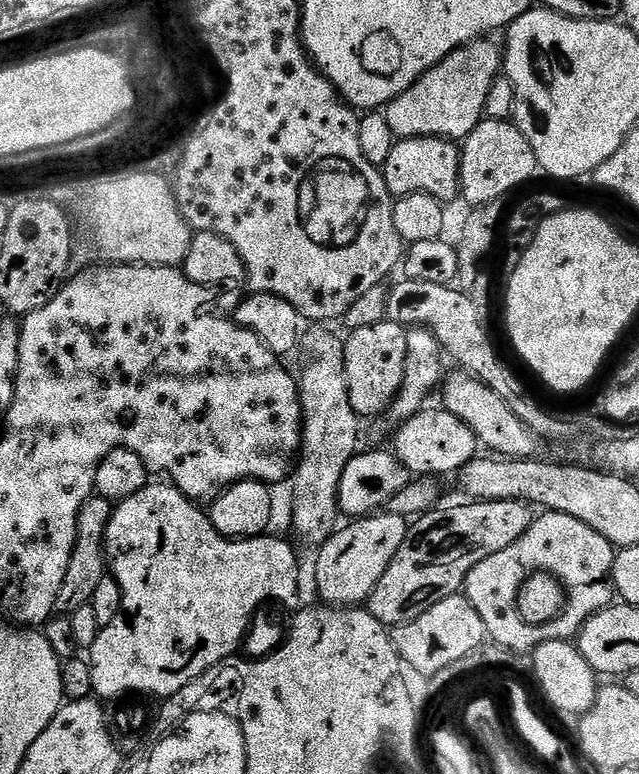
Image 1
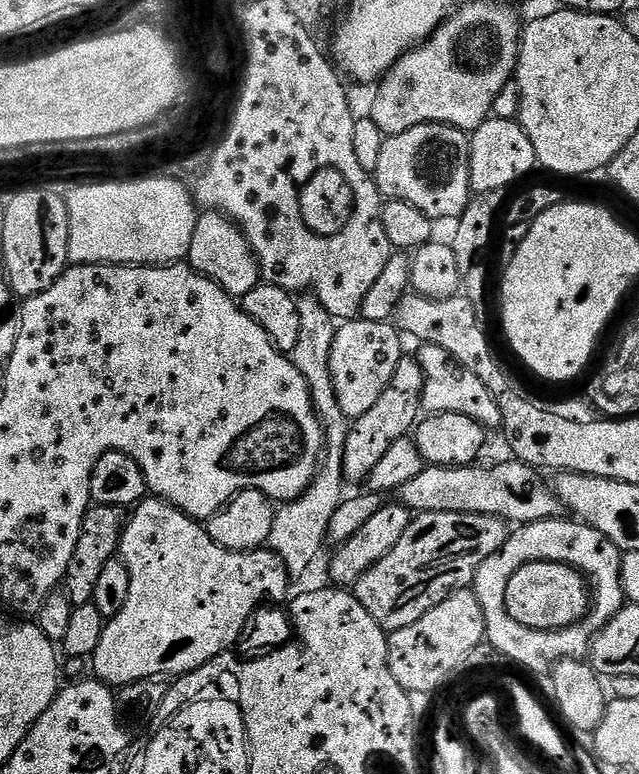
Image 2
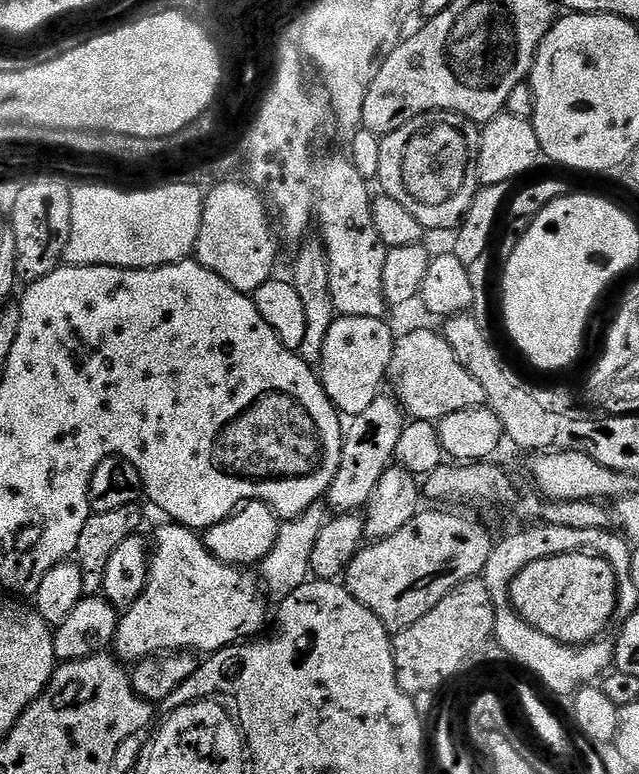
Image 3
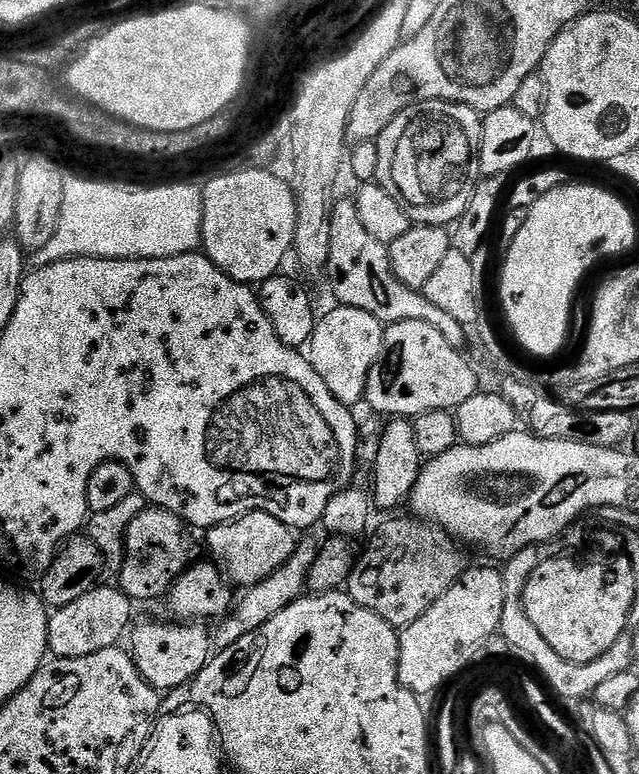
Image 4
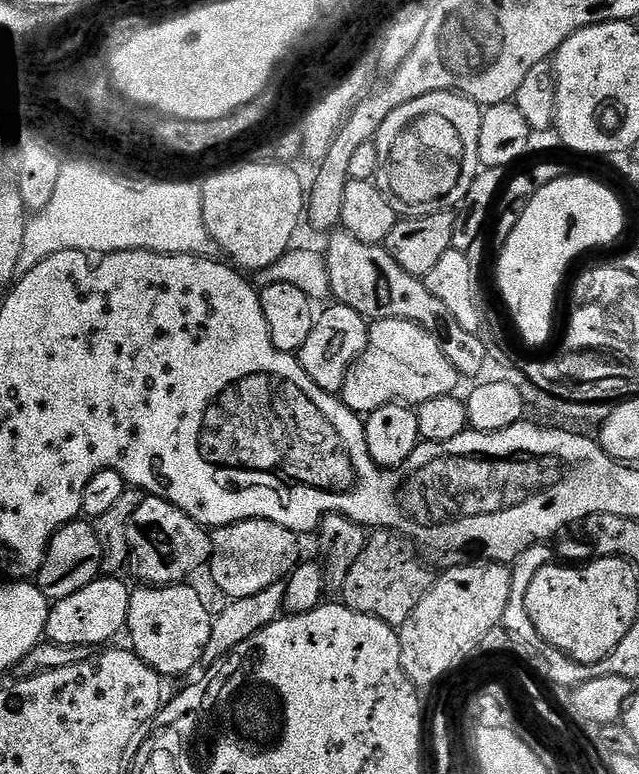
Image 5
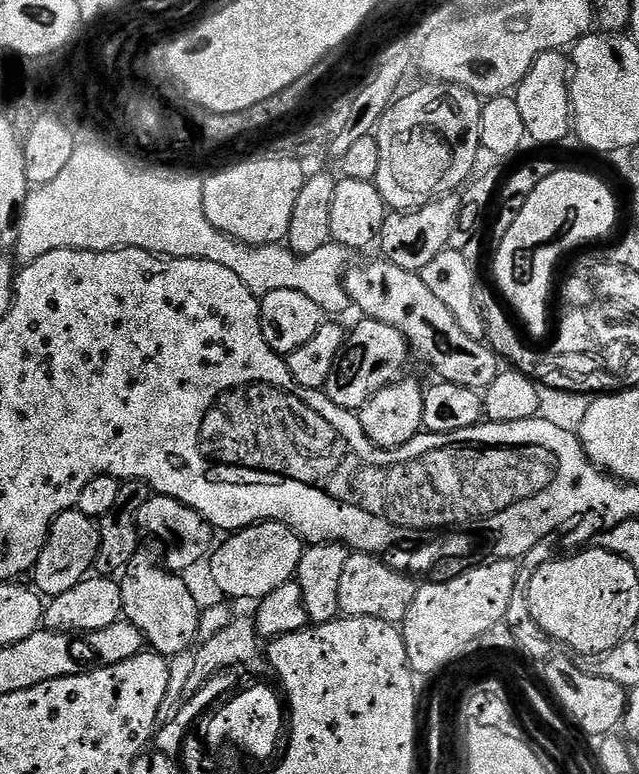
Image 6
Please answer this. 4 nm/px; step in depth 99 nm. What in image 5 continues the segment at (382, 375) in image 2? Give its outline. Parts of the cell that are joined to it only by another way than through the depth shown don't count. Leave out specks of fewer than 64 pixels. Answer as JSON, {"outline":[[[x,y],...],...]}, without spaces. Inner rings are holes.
{"outline":[[[339,302],[329,303],[328,306],[329,308],[321,316],[319,313],[313,319],[310,338],[302,342],[298,359],[302,370],[310,374],[314,386],[333,394],[339,394],[344,389],[349,370],[366,350],[370,324],[362,314],[358,314],[358,310],[350,310],[350,306]]]}

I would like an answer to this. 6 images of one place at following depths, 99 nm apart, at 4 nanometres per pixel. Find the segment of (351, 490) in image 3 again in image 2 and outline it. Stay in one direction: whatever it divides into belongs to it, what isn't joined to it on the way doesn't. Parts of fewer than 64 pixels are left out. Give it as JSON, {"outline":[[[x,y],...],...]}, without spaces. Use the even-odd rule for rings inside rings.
{"outline":[[[405,354],[398,362],[398,370],[394,370],[390,386],[382,390],[382,398],[378,398],[378,402],[374,402],[374,406],[371,410],[366,410],[366,414],[351,421],[342,460],[344,479],[349,485],[363,485],[378,462],[382,462],[386,450],[390,450],[390,446],[394,446],[398,438],[409,435],[415,429],[422,416],[423,403],[424,371],[415,355]]]}

